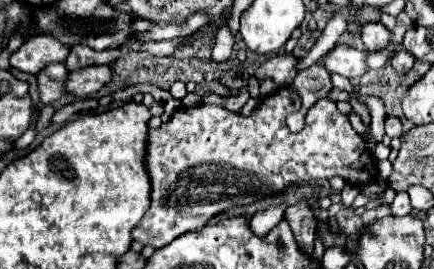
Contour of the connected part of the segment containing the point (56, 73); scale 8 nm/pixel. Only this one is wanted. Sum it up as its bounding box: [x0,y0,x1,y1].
[37,63,67,103]

